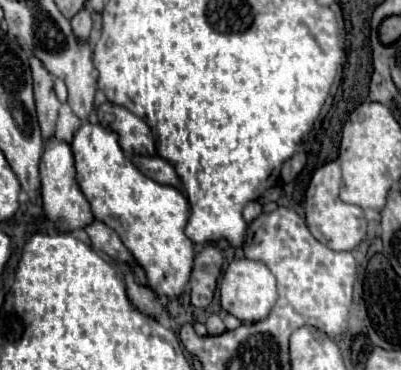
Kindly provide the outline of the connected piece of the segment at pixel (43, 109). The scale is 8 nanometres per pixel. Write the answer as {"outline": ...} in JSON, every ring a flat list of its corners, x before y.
{"outline":[[31,56,29,62,31,62,31,72,33,72,33,82,35,82,37,120,39,120,43,142,47,142,55,134,55,122,57,122,61,102,55,96,51,74,43,68,43,64,37,58]]}

